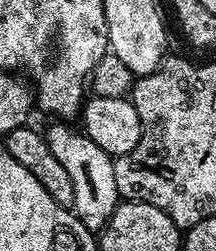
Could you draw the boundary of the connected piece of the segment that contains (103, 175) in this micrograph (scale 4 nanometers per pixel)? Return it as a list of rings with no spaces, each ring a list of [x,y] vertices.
[[[50,122],[50,125],[44,128],[44,135],[48,142],[48,150],[52,150],[52,154],[56,154],[60,166],[64,166],[68,178],[72,178],[76,197],[72,209],[74,215],[89,232],[97,234],[108,222],[108,218],[112,218],[112,214],[120,202],[116,190],[115,157],[100,150],[100,146],[96,146],[96,142],[92,142],[92,138],[88,138],[85,132],[77,127],[74,127],[75,129],[70,127],[74,126],[66,122]]]

